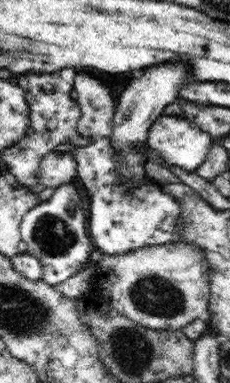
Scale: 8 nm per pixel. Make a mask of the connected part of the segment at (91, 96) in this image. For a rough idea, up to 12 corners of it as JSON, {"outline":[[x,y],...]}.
{"outline":[[78,71],[77,133],[108,137],[115,111],[102,79]]}

